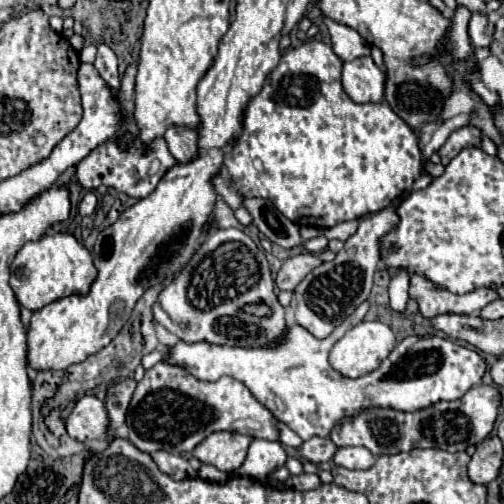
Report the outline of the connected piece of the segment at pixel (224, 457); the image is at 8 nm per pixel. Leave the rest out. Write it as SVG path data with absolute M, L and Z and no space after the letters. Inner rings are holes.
M212 432L212 436L206 436L196 448L194 456L200 462L212 464L218 470L234 472L242 466L248 446L252 438L238 432Z

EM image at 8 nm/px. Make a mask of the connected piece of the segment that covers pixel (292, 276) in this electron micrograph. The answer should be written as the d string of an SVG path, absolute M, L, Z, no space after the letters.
M302 252L302 254L296 254L296 256L290 256L284 264L282 264L282 268L278 270L278 276L276 276L276 286L280 288L280 290L294 290L298 284L300 284L300 280L308 274L308 272L312 272L316 266L320 266L320 258L318 256L314 256L314 254L310 254L310 252Z

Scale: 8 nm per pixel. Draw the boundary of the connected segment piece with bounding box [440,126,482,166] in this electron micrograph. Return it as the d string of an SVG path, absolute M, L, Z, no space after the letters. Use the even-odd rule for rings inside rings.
M462 126L458 130L454 130L448 140L446 140L446 146L440 148L440 158L442 158L442 164L446 166L462 148L468 148L468 146L480 146L480 130L474 128L474 126Z

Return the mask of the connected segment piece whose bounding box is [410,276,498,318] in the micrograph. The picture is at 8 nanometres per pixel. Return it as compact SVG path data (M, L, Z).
M422 276L410 278L410 298L418 302L418 310L424 318L438 314L478 314L486 304L498 298L490 288L476 288L468 294L452 294L444 288L434 286Z

